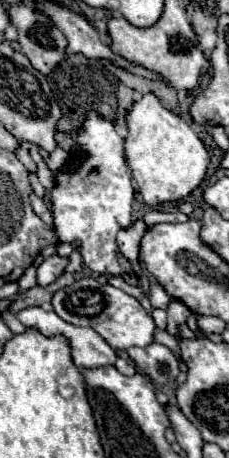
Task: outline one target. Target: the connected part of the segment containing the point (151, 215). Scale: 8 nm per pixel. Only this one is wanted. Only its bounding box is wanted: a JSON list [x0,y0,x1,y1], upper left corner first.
[144,210,189,227]

